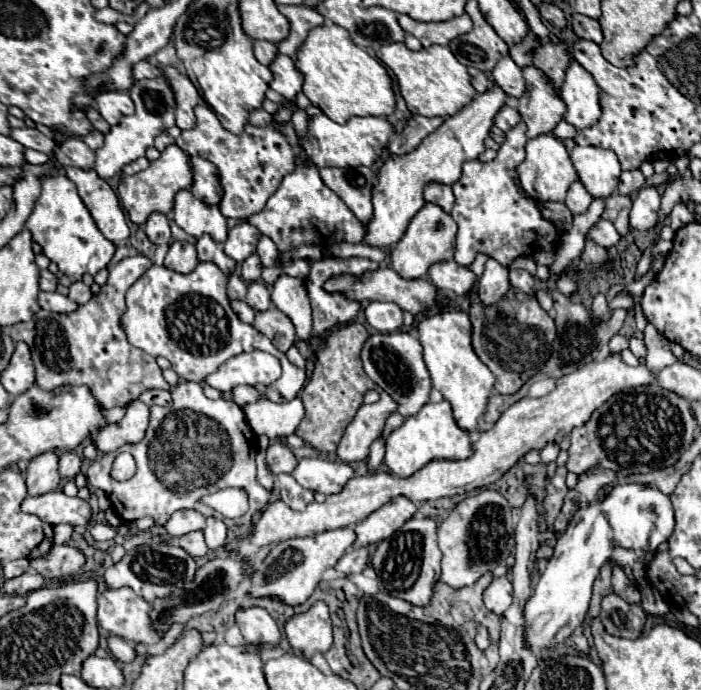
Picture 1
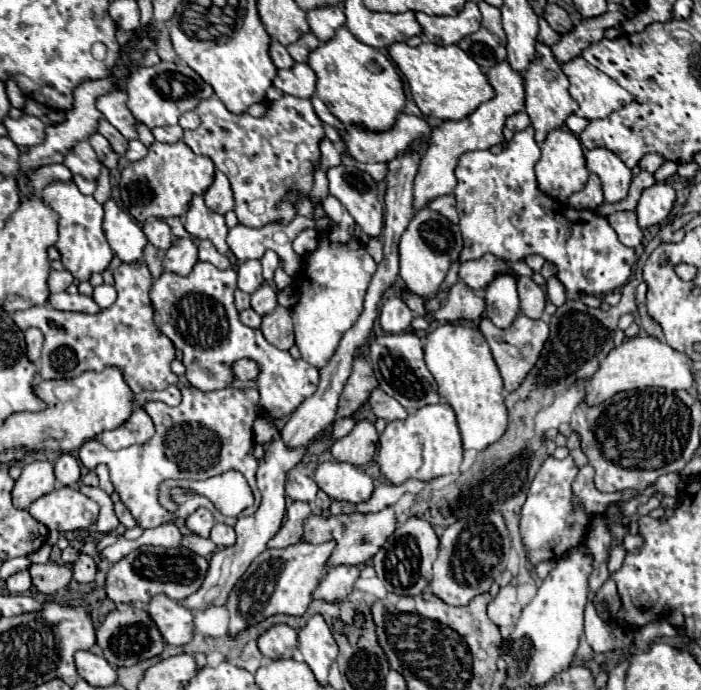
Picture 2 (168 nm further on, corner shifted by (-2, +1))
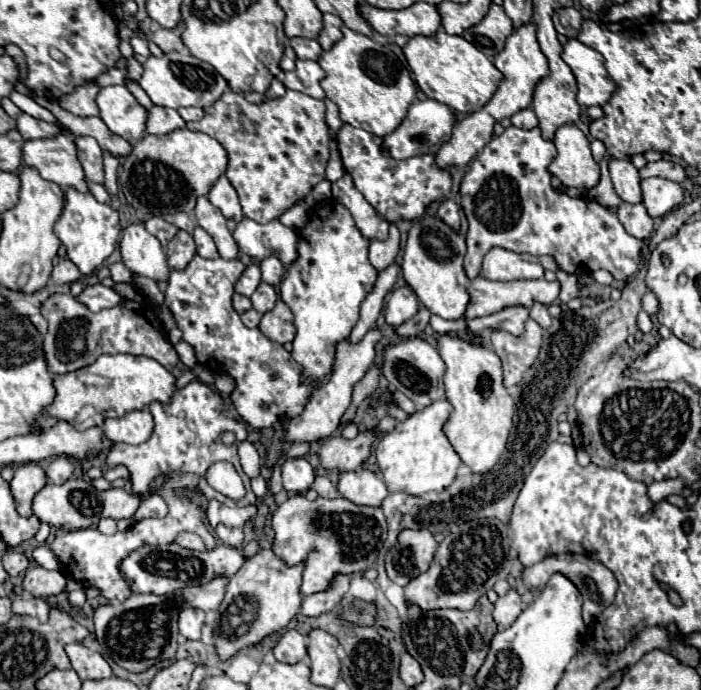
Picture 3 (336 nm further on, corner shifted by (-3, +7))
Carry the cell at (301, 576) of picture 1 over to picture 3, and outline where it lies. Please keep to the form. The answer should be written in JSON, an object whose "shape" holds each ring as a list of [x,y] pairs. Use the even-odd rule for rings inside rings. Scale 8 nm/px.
{"shape":[[[273,547],[259,549],[253,557],[245,559],[243,567],[229,579],[225,599],[215,617],[215,647],[221,659],[233,657],[237,651],[257,645],[263,637],[285,627],[301,609],[301,575],[305,561],[287,565],[273,553]]]}

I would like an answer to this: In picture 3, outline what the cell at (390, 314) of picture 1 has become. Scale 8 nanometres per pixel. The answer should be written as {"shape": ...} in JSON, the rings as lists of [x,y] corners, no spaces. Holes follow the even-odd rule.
{"shape":[[[399,287],[391,291],[387,305],[385,305],[385,321],[393,327],[403,325],[407,319],[411,319],[419,309],[419,299],[409,287]]]}

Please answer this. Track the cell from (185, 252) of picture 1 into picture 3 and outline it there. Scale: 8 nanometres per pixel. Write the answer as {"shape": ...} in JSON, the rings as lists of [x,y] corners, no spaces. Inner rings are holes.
{"shape":[[[177,231],[177,235],[165,247],[167,263],[171,269],[185,269],[195,253],[197,253],[195,241],[187,231]]]}

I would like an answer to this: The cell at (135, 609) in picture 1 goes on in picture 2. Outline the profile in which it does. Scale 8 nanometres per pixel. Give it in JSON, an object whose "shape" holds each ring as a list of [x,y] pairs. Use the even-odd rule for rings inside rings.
{"shape":[[[156,595],[150,603],[148,603],[148,613],[154,619],[154,623],[158,625],[162,637],[166,639],[166,643],[170,645],[186,645],[192,639],[192,629],[194,629],[194,613],[186,607],[182,607],[180,603],[164,597],[164,595]]]}

